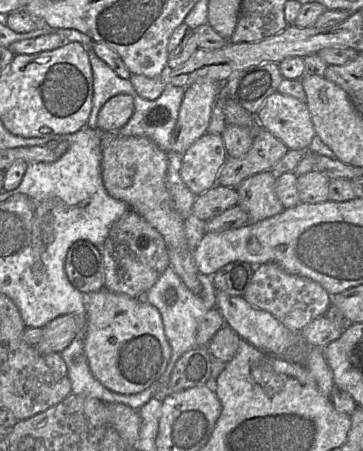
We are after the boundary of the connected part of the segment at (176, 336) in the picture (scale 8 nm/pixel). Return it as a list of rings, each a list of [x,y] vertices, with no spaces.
[[[170,265],[144,295],[144,302],[154,306],[159,311],[164,326],[164,333],[171,348],[168,365],[157,380],[159,390],[154,398],[161,402],[166,396],[170,395],[168,392],[168,383],[175,363],[184,353],[198,348],[196,344],[198,324],[210,309],[216,307],[216,290],[212,284],[211,277],[199,272],[198,279],[202,285],[202,292],[199,296],[196,296],[189,291]]]

